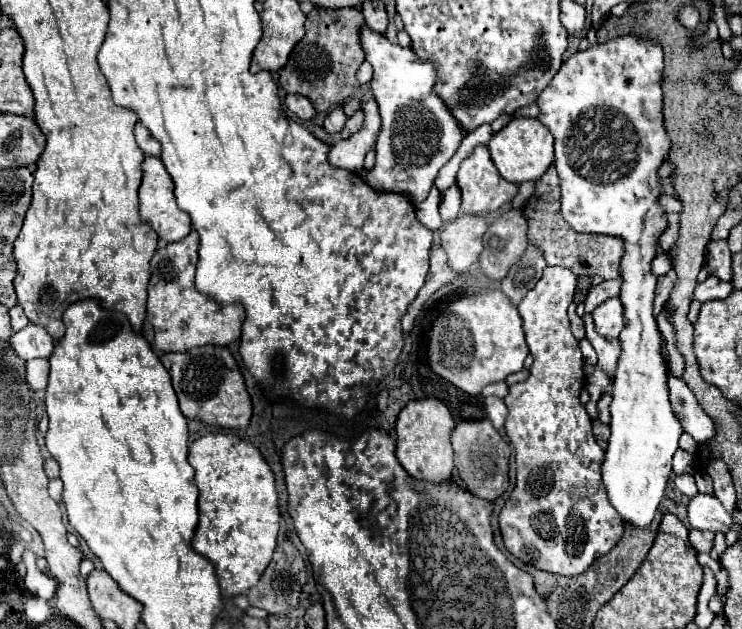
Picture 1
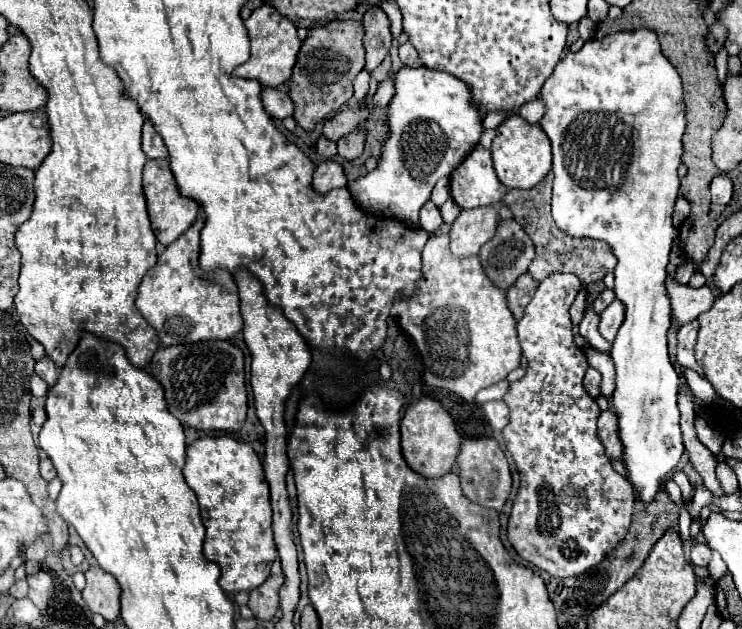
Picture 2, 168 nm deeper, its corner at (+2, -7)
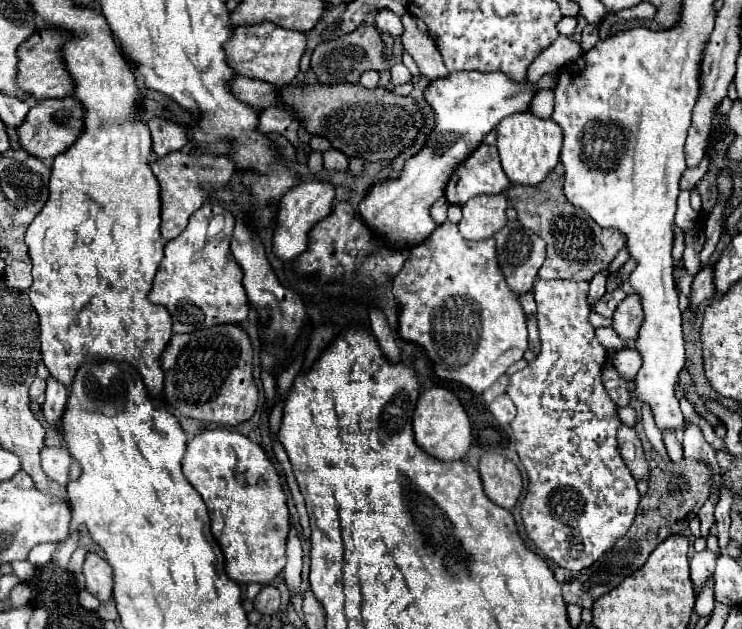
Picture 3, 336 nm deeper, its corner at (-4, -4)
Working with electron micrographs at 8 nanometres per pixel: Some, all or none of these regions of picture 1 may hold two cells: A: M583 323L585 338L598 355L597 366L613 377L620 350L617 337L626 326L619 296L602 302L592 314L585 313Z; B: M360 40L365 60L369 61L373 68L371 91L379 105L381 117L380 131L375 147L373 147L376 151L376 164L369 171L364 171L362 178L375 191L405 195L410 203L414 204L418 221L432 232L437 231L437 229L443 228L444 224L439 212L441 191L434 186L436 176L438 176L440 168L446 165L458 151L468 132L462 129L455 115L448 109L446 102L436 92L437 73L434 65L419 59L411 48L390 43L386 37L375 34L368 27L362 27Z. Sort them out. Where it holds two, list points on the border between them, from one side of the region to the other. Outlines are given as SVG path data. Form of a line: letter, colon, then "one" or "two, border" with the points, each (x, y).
A: two, border (591, 314), (594, 327), (600, 334), (616, 338)
B: two, border (433, 185), (426, 198), (415, 206)

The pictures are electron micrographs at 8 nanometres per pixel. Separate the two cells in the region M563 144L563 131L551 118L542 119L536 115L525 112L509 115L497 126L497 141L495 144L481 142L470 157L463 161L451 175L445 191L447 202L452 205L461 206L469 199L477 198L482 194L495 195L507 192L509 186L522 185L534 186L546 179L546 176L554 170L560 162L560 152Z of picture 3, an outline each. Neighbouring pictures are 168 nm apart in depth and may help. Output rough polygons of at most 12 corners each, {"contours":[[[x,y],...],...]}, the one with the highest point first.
{"contours":[[[525,112],[497,126],[513,185],[534,186],[560,162],[563,131]],[[481,142],[451,175],[461,206],[509,186],[496,145]]]}

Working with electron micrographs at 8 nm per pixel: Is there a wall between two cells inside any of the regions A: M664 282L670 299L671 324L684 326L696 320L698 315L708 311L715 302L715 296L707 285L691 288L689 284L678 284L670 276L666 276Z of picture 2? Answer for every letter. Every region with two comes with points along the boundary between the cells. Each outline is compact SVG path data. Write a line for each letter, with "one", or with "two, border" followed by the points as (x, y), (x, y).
A: one

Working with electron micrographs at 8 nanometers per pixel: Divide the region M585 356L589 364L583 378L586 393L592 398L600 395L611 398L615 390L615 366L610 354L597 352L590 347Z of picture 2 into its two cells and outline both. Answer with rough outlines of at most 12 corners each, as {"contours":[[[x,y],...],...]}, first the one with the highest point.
{"contours":[[[591,347],[585,352],[589,367],[601,375],[606,399],[615,390],[615,366],[609,353]],[[588,367],[583,378],[586,393],[592,398],[601,395],[601,375]]]}

